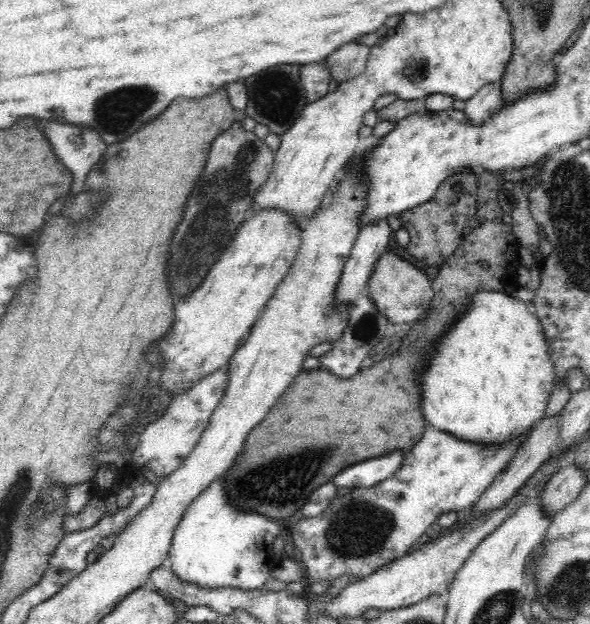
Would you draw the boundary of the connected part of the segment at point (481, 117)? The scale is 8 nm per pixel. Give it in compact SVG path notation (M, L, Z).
M500 82L485 84L477 94L465 101L463 112L471 124L483 124L502 106Z

